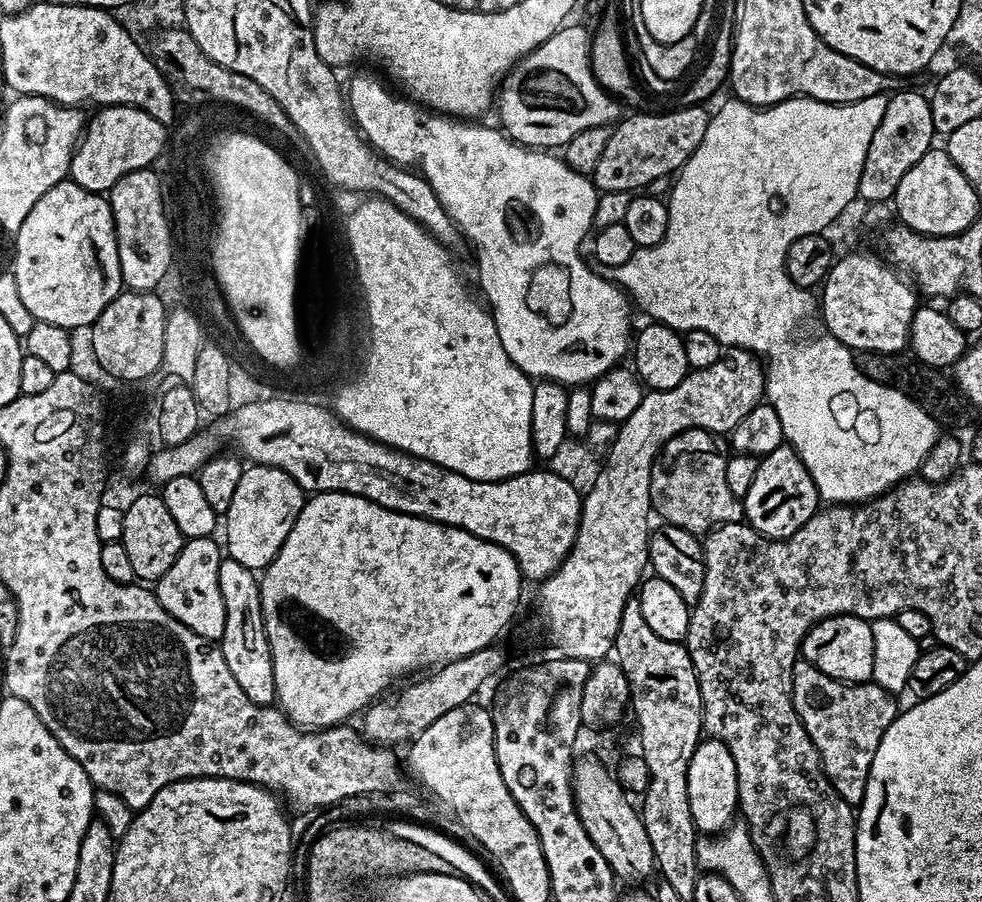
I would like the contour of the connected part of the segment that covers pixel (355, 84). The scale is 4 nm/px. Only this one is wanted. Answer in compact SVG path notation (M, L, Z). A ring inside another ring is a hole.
M360 72L349 84L346 84L346 103L350 109L350 115L356 122L356 127L360 129L365 140L376 149L379 155L386 160L391 160L393 164L407 166L423 176L426 182L438 194L438 202L446 214L458 226L461 236L476 251L476 276L480 279L480 288L484 291L483 299L492 314L492 321L498 330L498 338L502 338L502 350L533 381L553 380L555 384L565 386L588 386L591 385L602 374L606 374L610 369L617 367L624 355L630 352L630 337L633 335L632 312L629 297L619 284L613 282L607 275L595 273L591 263L580 253L580 243L584 239L589 239L593 231L592 219L596 216L596 207L602 199L601 193L592 182L591 176L583 176L578 170L574 170L559 155L548 150L537 150L525 148L523 144L517 144L511 136L505 134L499 127L487 128L484 122L473 122L468 118L457 118L447 116L443 112L433 112L431 108L416 103L415 100L399 91L391 92L378 77L372 72Z

